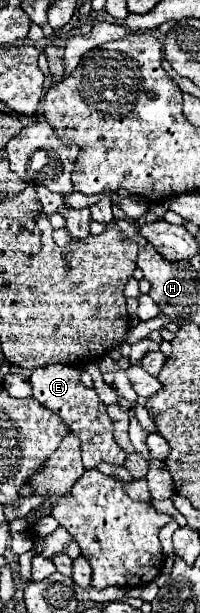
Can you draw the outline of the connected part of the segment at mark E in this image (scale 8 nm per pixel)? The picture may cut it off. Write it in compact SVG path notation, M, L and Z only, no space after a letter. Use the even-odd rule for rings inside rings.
M45 365L31 373L29 377L33 385L33 397L47 409L55 411L65 419L65 425L69 425L71 433L79 435L81 439L81 455L85 469L95 469L99 463L111 463L111 465L123 465L125 451L115 443L113 439L113 423L107 415L107 407L99 401L95 389L87 389L81 383L81 375L75 367L69 365Z

